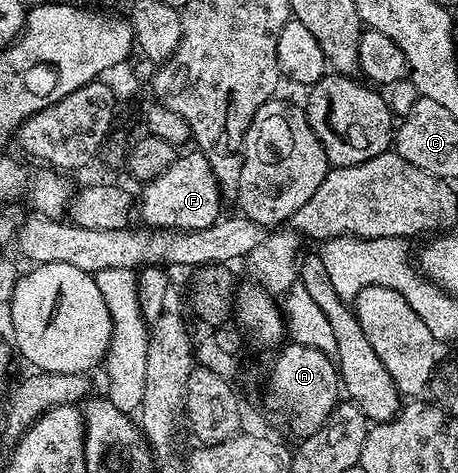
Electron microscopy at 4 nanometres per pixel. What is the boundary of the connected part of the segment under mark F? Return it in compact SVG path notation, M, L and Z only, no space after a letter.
M190 150L179 154L178 160L168 165L164 173L160 173L143 186L146 188L142 191L143 221L141 222L147 228L191 232L207 229L223 214L222 198L224 195L219 188L215 168L211 167L201 151Z

